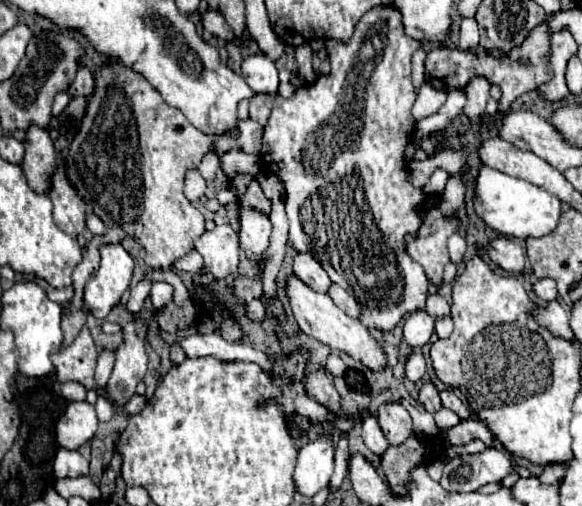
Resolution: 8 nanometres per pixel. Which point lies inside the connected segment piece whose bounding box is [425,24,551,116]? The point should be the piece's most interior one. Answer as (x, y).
(523, 69)

